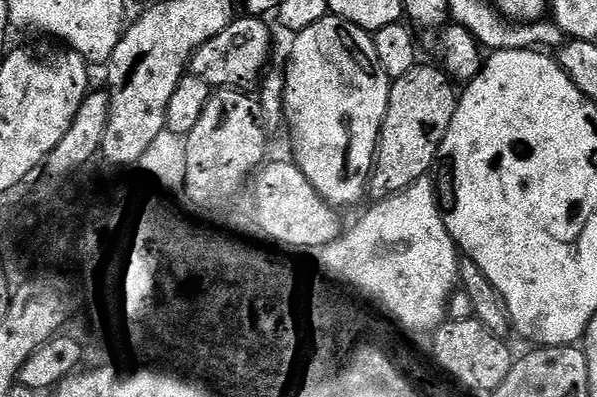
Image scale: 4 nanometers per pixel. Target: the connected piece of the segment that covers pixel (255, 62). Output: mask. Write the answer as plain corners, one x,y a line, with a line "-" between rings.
259,16
236,17
225,32
217,32
217,36
195,50
189,63
190,73
204,78
212,88
243,88
246,82
258,79
268,69
267,60
271,56
271,30
263,22
266,21

